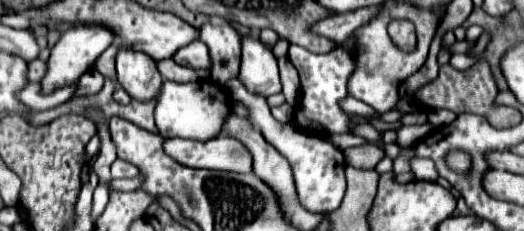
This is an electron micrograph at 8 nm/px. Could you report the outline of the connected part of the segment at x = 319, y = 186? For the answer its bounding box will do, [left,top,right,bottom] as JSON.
[225,79,345,213]

